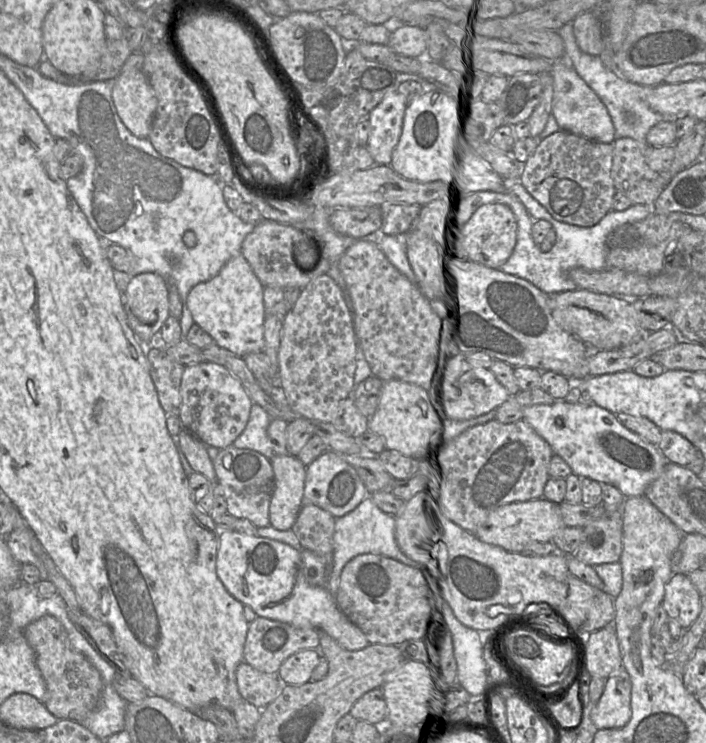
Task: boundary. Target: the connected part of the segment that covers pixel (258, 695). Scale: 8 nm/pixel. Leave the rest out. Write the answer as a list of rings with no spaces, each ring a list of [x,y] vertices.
[[[245,662],[236,669],[236,683],[242,699],[260,710],[273,702],[284,686],[278,672],[264,673]]]

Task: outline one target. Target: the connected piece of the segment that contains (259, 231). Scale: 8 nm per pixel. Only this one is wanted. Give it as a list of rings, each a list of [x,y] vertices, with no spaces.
[[[261,219],[256,223],[242,243],[241,254],[264,287],[303,289],[330,269],[328,250],[322,241],[315,240],[291,225],[282,225],[272,220]]]

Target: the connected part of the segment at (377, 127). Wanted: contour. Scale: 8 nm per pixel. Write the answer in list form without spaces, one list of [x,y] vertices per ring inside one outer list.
[[[397,92],[386,95],[369,114],[369,137],[366,146],[375,165],[390,166],[393,151],[402,133],[406,106]]]

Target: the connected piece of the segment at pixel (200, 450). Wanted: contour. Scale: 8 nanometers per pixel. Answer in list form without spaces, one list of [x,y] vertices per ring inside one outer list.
[[[184,429],[179,433],[178,441],[192,469],[196,473],[204,475],[210,481],[217,482],[213,460],[207,453],[206,445]]]

